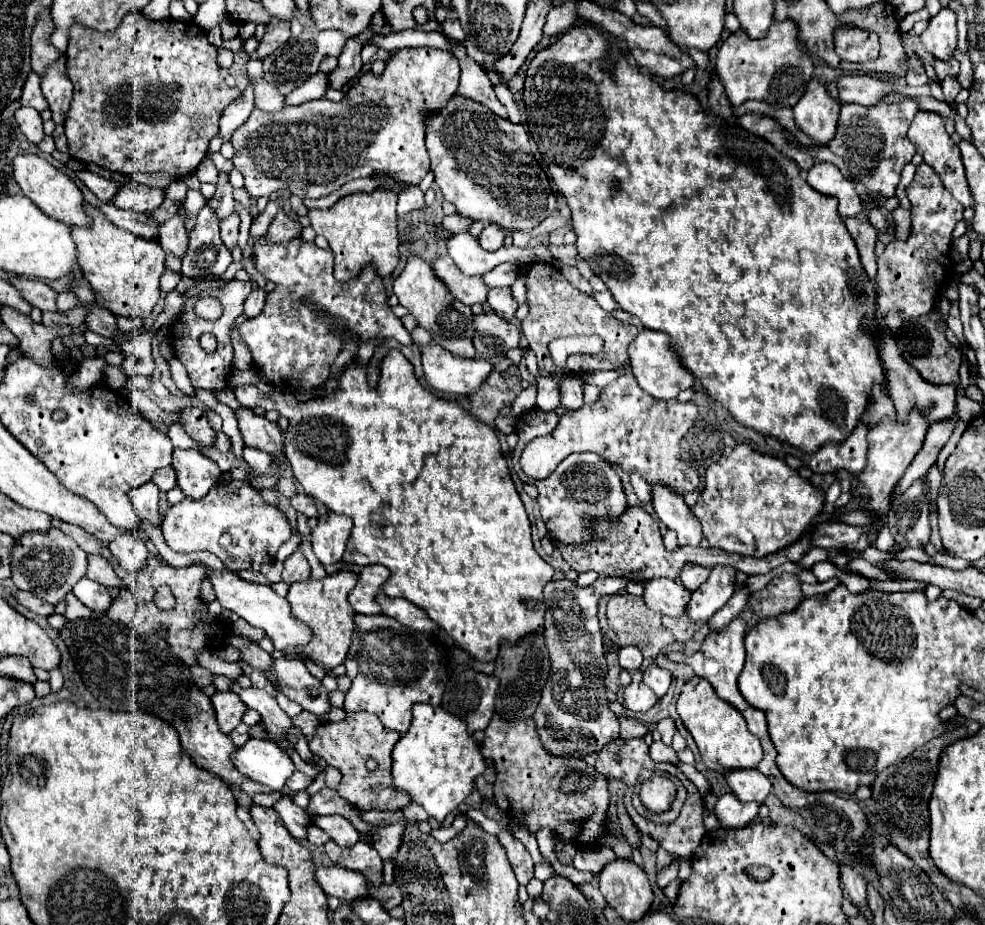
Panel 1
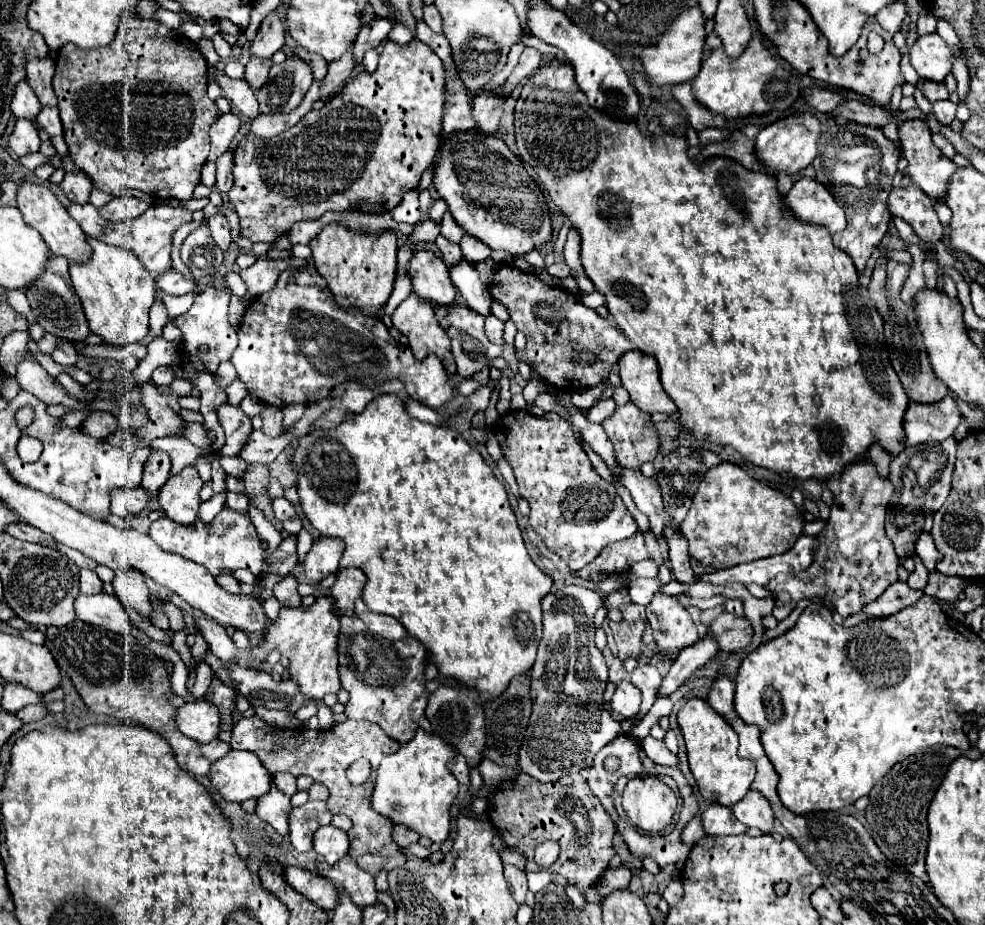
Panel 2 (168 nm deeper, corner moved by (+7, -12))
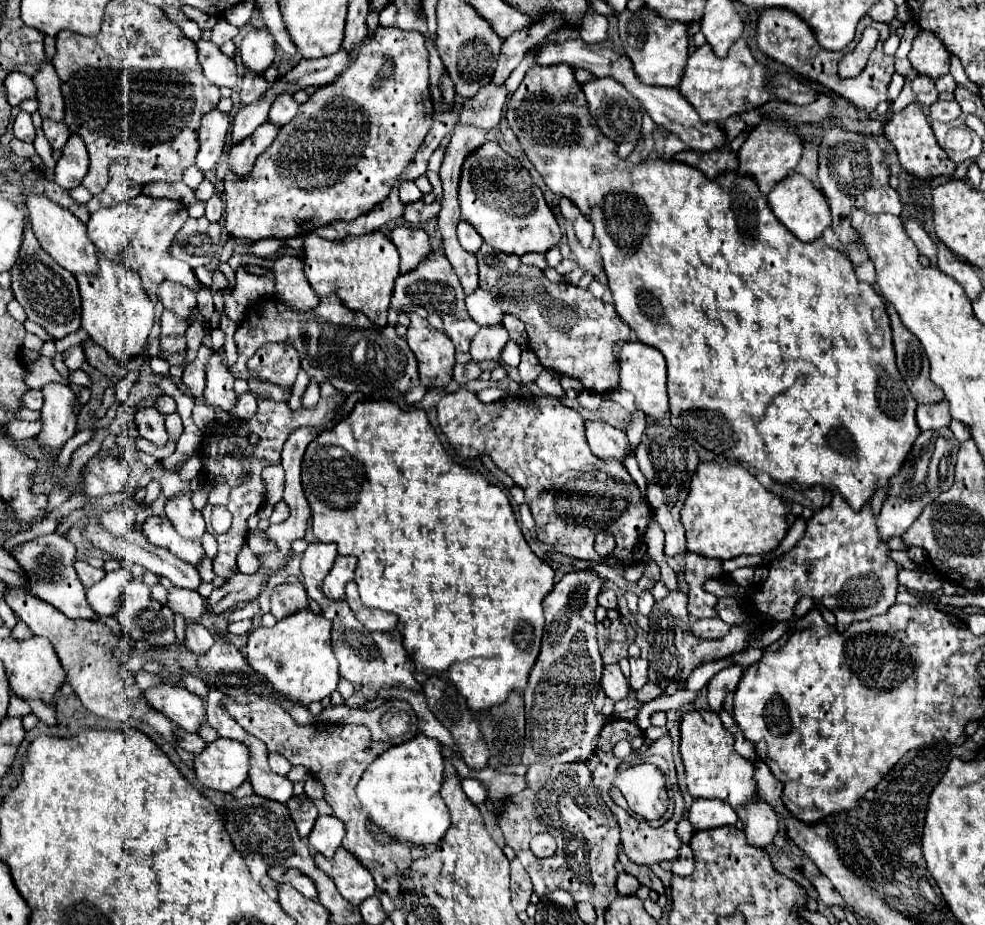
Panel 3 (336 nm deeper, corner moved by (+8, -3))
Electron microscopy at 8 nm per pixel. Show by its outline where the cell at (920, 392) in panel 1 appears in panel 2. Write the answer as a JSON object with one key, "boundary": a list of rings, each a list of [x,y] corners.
{"boundary":[[[946,396],[936,404],[912,404],[904,416],[906,446],[940,442],[950,438],[960,424],[960,412],[954,398]]]}

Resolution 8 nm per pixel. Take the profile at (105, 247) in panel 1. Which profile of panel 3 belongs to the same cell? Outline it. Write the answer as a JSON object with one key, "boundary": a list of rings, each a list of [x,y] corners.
{"boundary":[[[97,251],[99,271],[97,273],[79,273],[75,275],[81,291],[83,313],[81,327],[91,335],[91,339],[101,345],[113,359],[127,363],[135,355],[141,355],[143,345],[149,339],[149,331],[153,327],[153,303],[145,293],[141,279],[129,267],[113,261],[107,253]]]}

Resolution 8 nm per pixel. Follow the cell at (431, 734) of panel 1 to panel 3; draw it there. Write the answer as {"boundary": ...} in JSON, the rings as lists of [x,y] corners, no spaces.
{"boundary":[[[417,733],[413,739],[381,753],[379,759],[367,767],[357,785],[357,797],[371,823],[379,825],[385,833],[401,841],[431,845],[441,841],[449,829],[449,809],[439,793],[443,781],[445,763],[441,743]]]}

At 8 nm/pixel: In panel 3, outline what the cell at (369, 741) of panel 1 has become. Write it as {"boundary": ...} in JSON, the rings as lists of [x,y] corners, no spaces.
{"boundary":[[[225,697],[223,705],[231,713],[231,717],[249,735],[261,739],[271,753],[283,755],[291,765],[303,765],[309,771],[317,771],[315,777],[321,781],[321,785],[325,789],[325,801],[335,809],[335,817],[339,817],[347,827],[343,847],[349,853],[353,853],[371,871],[379,889],[387,891],[393,897],[393,901],[399,901],[399,877],[413,863],[413,859],[409,855],[409,847],[377,843],[373,833],[367,829],[367,825],[371,821],[367,819],[367,813],[363,811],[363,807],[355,795],[355,787],[357,787],[365,767],[369,767],[377,755],[387,751],[391,747],[391,743],[377,741],[377,743],[373,743],[373,749],[367,749],[367,745],[371,743],[371,731],[361,723],[299,725],[281,705],[277,705],[269,699],[255,699],[249,705],[239,705],[231,697]]]}

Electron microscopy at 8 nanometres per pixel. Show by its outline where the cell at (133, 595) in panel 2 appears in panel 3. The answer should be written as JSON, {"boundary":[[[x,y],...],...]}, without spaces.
{"boundary":[[[131,579],[117,619],[123,633],[131,635],[135,641],[147,641],[149,645],[161,647],[177,643],[171,609],[155,601],[151,589],[143,581]]]}

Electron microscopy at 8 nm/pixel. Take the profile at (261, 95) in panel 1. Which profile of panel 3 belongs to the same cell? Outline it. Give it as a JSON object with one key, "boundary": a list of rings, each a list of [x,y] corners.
{"boundary":[[[197,41],[199,63],[203,65],[203,73],[219,87],[235,87],[237,83],[237,65],[231,57],[223,55],[221,49],[211,41]]]}

